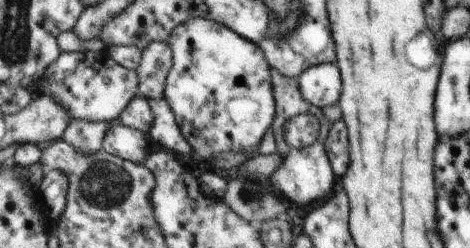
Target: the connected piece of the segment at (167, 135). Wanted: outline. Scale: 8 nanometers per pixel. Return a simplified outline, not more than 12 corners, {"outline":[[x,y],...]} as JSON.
{"outline":[[168,100],[148,101],[155,113],[155,146],[192,155]]}

